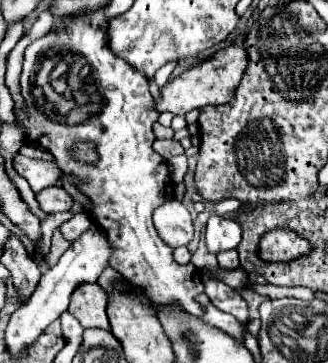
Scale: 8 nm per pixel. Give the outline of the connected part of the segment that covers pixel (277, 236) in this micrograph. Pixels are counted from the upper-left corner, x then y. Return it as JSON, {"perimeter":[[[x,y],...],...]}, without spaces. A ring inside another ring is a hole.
{"perimeter":[[[289,229],[267,231],[259,243],[259,255],[265,261],[291,261],[311,249],[307,241]]]}

